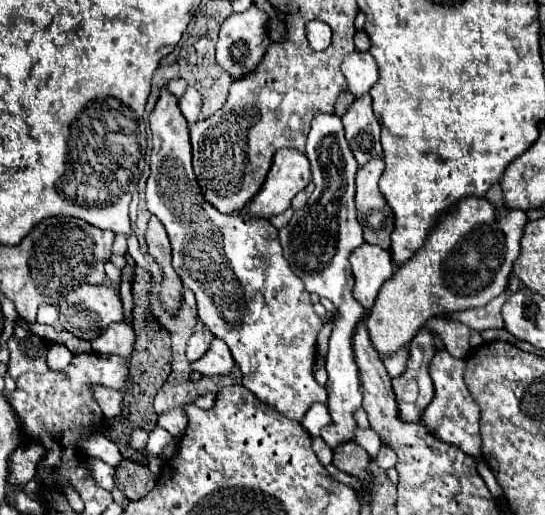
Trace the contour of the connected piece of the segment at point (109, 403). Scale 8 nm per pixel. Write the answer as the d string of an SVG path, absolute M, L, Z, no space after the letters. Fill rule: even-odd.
M94 387L94 397L106 419L122 415L122 393L108 387Z

